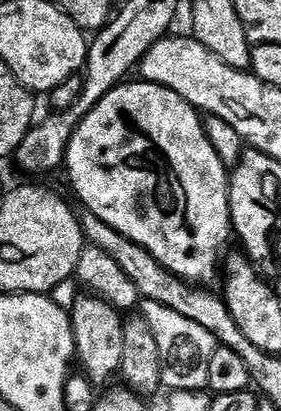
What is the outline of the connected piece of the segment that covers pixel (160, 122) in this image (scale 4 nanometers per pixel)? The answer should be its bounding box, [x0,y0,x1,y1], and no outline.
[64,82,233,286]

